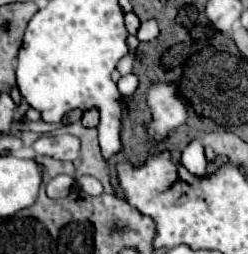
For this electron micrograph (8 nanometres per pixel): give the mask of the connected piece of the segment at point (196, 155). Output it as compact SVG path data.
M193 140L185 152L181 154L179 162L195 176L203 176L205 174L205 168L207 168L207 160L205 160L205 154L203 154L203 146L199 140Z

